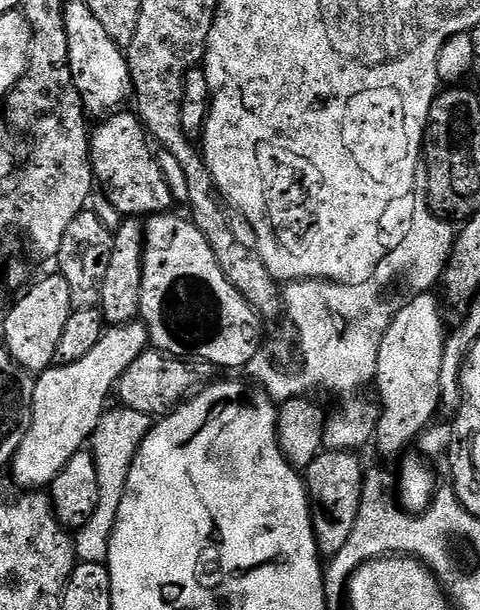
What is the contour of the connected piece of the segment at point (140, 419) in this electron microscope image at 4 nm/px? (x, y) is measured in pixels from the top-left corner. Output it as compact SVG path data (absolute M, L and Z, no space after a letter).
M125 407L109 408L102 414L97 431L90 440L90 452L96 463L96 473L99 476L99 492L96 511L91 519L75 534L75 558L79 562L105 564L111 533L118 518L120 503L127 487L127 479L139 451L148 433L153 432L154 419L143 412L132 411Z

